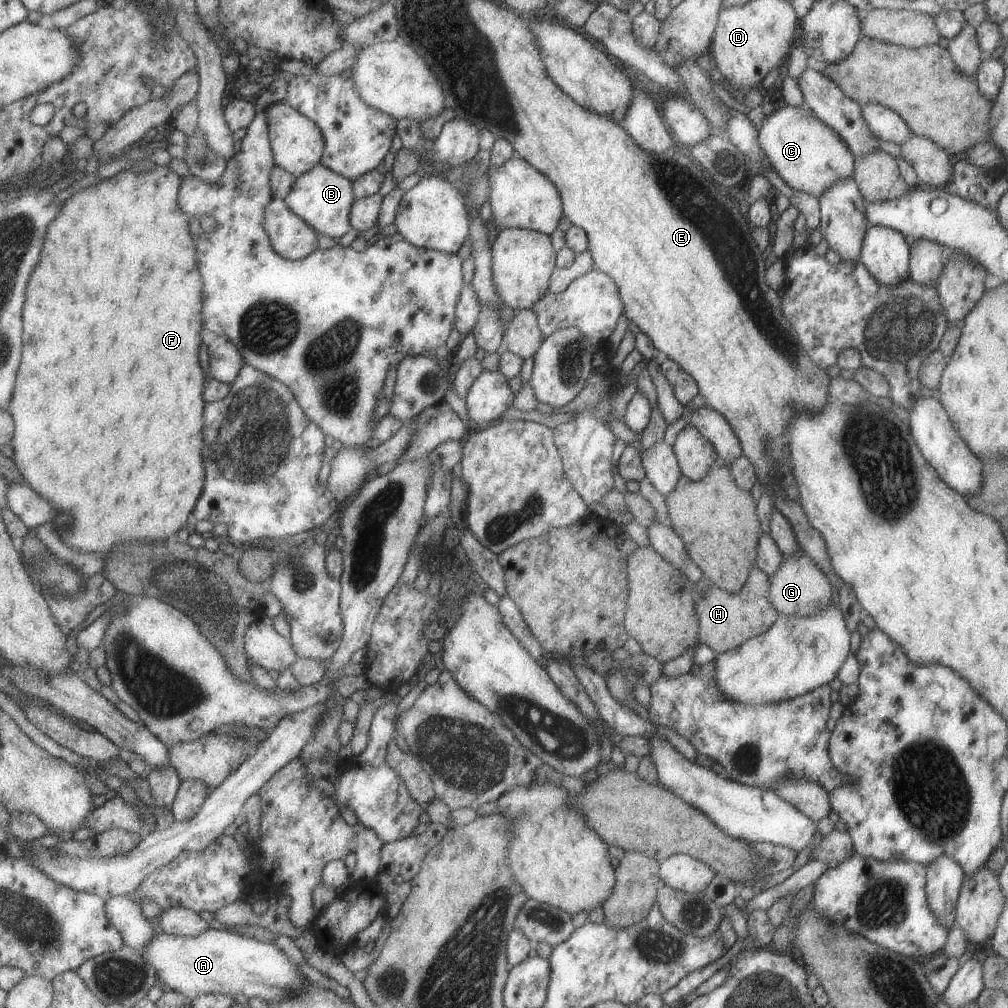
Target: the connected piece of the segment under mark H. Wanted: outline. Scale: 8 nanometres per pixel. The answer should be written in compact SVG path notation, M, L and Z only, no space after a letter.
M755 566L749 571L747 582L739 592L729 594L715 584L701 578L693 588L693 604L698 618L698 642L709 646L714 654L721 654L739 646L745 640L767 632L777 618L776 610L768 602L768 576Z

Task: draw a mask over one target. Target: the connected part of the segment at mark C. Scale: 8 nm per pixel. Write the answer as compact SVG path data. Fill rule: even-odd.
M767 105L767 116L758 129L758 144L768 164L792 191L819 197L838 179L852 177L854 155L844 141L805 106L784 105L774 110Z

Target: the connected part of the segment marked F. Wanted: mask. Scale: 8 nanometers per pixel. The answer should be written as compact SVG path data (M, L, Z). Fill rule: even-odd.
M168 165L156 166L153 170L141 173L131 172L128 166L111 178L80 189L63 203L61 214L51 222L47 230L43 260L29 282L25 308L23 368L19 368L19 384L15 388L14 400L9 409L16 425L14 440L11 442L13 460L24 480L38 494L51 502L59 512L71 516L71 526L58 532L63 544L77 552L94 552L95 555L104 557L109 552L115 552L117 546L135 540L173 540L175 534L185 528L185 524L192 518L191 513L195 511L206 486L206 468L203 466L205 370L199 362L199 346L203 342L201 312L206 306L203 304L205 282L199 270L195 237L189 231L190 216L179 206L182 182L183 177L173 172Z

